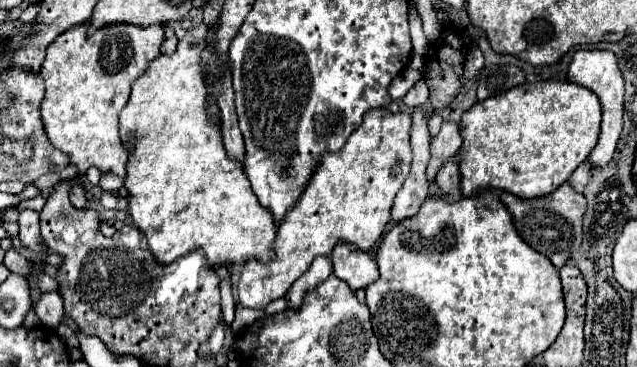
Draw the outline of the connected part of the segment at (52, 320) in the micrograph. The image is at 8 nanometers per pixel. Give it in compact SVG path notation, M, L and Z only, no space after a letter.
M47 291L47 293L41 293L41 299L33 305L35 313L39 315L41 323L55 329L59 327L61 323L61 317L65 315L63 311L63 299L57 291Z

